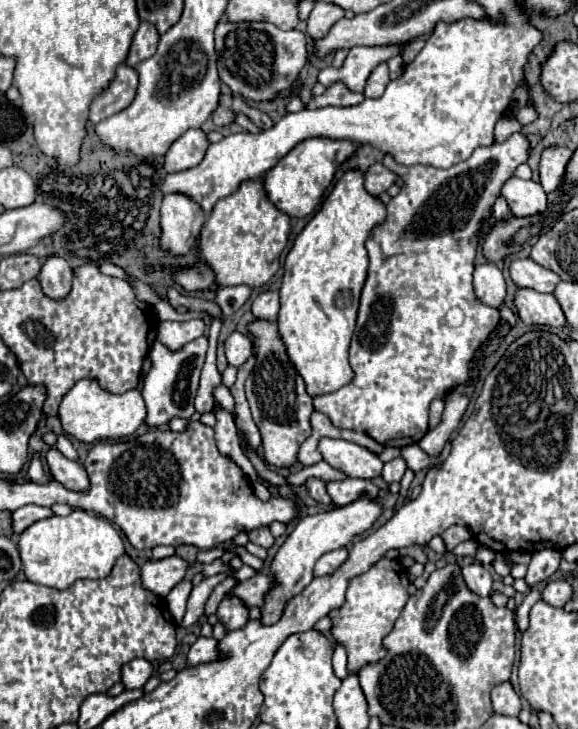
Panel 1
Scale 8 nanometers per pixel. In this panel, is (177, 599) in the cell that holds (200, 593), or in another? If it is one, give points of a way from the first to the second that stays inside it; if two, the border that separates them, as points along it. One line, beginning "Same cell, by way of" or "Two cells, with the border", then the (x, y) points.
Two cells, with the border (179, 626), (182, 623), (182, 620), (184, 619), (184, 614), (187, 610), (187, 601), (190, 597), (190, 594), (192, 593), (193, 586)

